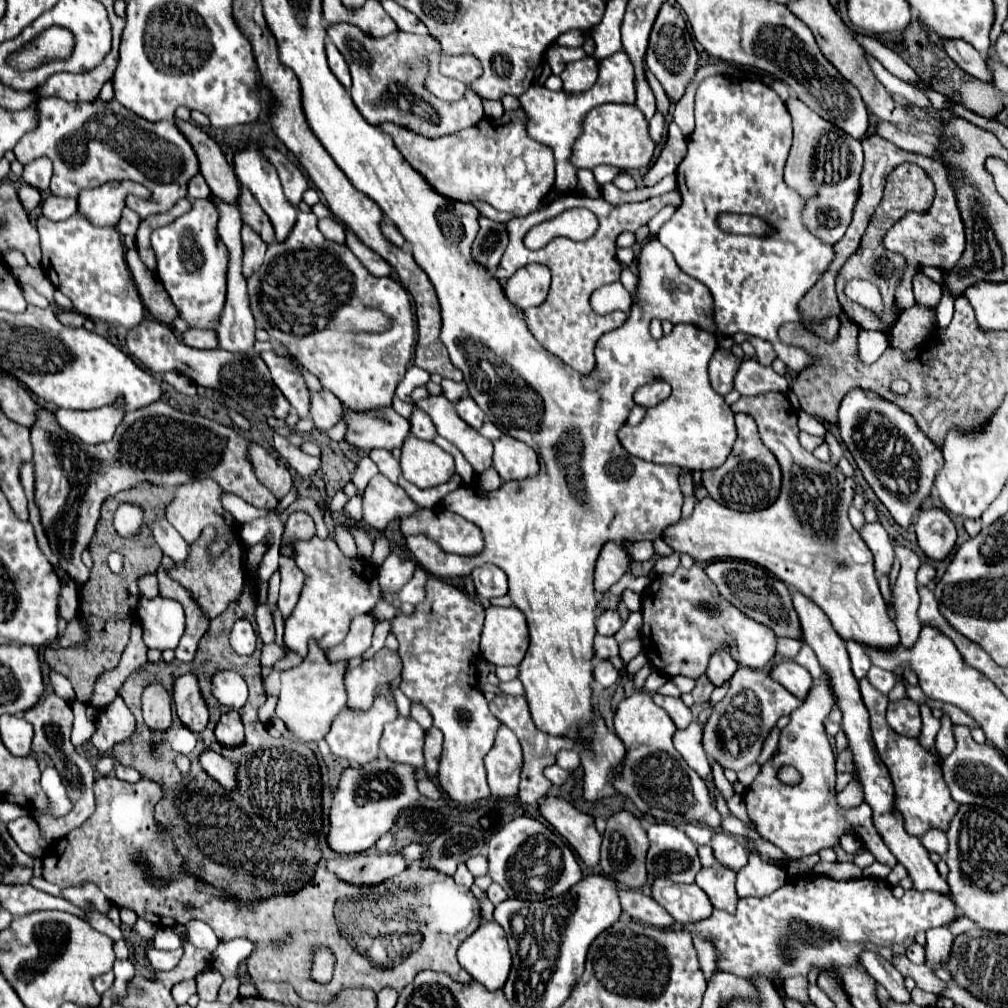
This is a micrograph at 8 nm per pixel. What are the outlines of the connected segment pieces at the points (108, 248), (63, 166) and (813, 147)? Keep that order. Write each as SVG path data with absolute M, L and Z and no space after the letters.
M75 213L65 221L51 221L43 215L37 219L43 269L51 283L67 295L75 309L87 317L117 323L125 329L135 327L143 319L141 295L125 261L125 245L115 227L95 227L85 215Z
M47 97L37 103L37 127L27 131L19 143L15 145L13 153L17 161L23 165L37 159L37 157L49 157L53 161L53 185L51 191L57 197L77 197L81 189L85 187L97 187L107 181L121 181L129 179L135 183L145 185L151 189L151 195L155 197L155 213L169 211L179 197L187 195L187 183L191 177L199 173L199 161L185 139L185 135L179 131L179 127L173 121L161 121L157 125L149 121L141 121L141 117L133 117L123 105L117 105L117 101L103 103L99 99L91 103L65 103L57 97Z
M797 97L789 99L787 107L793 117L795 135L785 167L785 183L791 189L803 193L807 199L803 221L809 231L817 233L817 237L823 241L837 243L845 235L851 223L853 205L859 199L859 177L863 171L861 143L835 125L829 125L829 121L817 117L817 113L805 107L805 103L797 101Z

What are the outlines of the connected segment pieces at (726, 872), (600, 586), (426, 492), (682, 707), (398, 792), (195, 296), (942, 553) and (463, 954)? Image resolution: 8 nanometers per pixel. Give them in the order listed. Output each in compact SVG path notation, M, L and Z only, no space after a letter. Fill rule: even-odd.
M717 863L707 869L701 869L697 875L697 885L709 895L715 909L735 913L737 891L735 891L735 871Z
M607 543L601 549L595 567L595 591L605 593L611 585L615 585L629 569L629 557L617 543Z
M453 475L453 477L451 477L447 483L443 483L443 485L437 485L437 487L433 487L433 489L419 489L419 487L415 487L413 483L409 483L407 479L399 477L399 485L409 493L409 497L413 497L413 501L417 501L419 507L425 507L425 509L435 507L435 505L441 501L441 497L445 497L445 495L451 493L451 491L455 491L455 489L459 487L457 481L461 481L461 477L459 477L459 475Z
M655 693L655 695L653 695L653 701L669 713L669 717L673 719L673 723L675 723L679 729L683 729L683 727L687 727L687 725L691 723L691 719L693 719L693 717L691 717L691 711L689 711L689 707L687 707L681 699L665 697L665 695Z
M377 757L365 765L347 767L341 773L335 799L331 805L331 831L329 845L335 853L351 855L373 847L397 821L399 813L409 805L417 805L421 793L417 791L417 769L411 765L395 763L387 757Z
M193 199L191 211L151 233L157 257L157 277L179 307L181 317L197 329L213 329L225 305L225 275L229 251L217 235L219 211L209 199Z
M935 507L931 511L921 511L915 533L921 551L933 561L943 561L955 547L957 539L957 531L949 515Z
M485 921L459 945L461 967L487 989L501 989L509 977L511 951L505 931L497 921Z

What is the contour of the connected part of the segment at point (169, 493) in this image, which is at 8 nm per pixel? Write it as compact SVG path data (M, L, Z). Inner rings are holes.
M141 483L139 487L133 487L129 491L121 491L113 497L109 497L101 509L101 519L97 523L97 531L95 531L95 537L91 541L91 555L93 555L93 569L91 569L91 577L89 581L83 585L83 591L81 591L81 603L79 603L79 611L81 611L81 617L85 617L85 623L89 625L91 629L91 635L89 635L89 645L85 647L71 647L71 649L61 649L61 651L51 651L51 649L45 649L45 663L65 675L71 683L73 683L73 689L75 689L75 697L77 701L89 705L91 695L93 695L93 685L95 681L99 679L101 673L105 671L111 671L115 669L115 665L119 663L121 659L121 653L129 641L129 629L131 629L131 623L133 623L133 615L137 615L137 605L139 605L139 587L137 587L137 581L145 575L145 573L155 573L159 563L161 563L161 549L159 545L155 543L153 535L151 535L151 529L147 529L147 525L143 527L143 533L133 537L133 539L121 539L113 527L113 513L115 509L129 501L129 503L137 503L145 509L147 517L155 515L155 517L165 517L165 507L173 501L175 497L175 489L173 487L155 487L155 485L145 485ZM111 551L119 551L123 557L125 557L125 565L123 565L123 571L121 575L115 575L111 573L109 565L107 565L107 555Z

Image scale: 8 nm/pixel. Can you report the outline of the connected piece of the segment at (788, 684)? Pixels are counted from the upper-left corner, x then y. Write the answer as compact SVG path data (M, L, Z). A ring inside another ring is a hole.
M783 659L783 661L771 671L771 675L773 675L789 693L793 693L793 695L795 695L797 699L801 699L801 701L807 697L811 685L813 685L813 679L811 679L809 671L807 671L805 667L801 667L801 665L797 665L797 663L793 663L791 659L789 659L789 661Z

